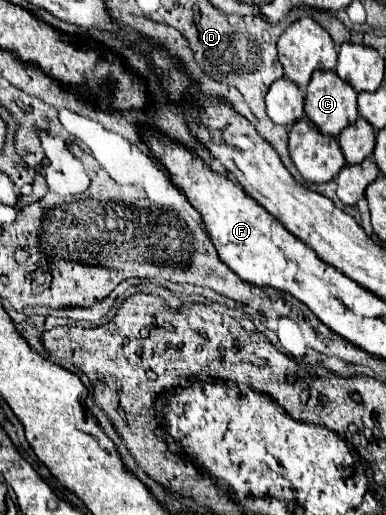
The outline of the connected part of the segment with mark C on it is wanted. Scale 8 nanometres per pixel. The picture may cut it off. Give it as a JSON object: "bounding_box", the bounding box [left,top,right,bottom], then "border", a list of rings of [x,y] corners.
{"bounding_box":[306,70,358,136],"border":[[[334,70],[314,72],[306,90],[306,116],[322,134],[338,136],[358,118],[356,92]]]}

